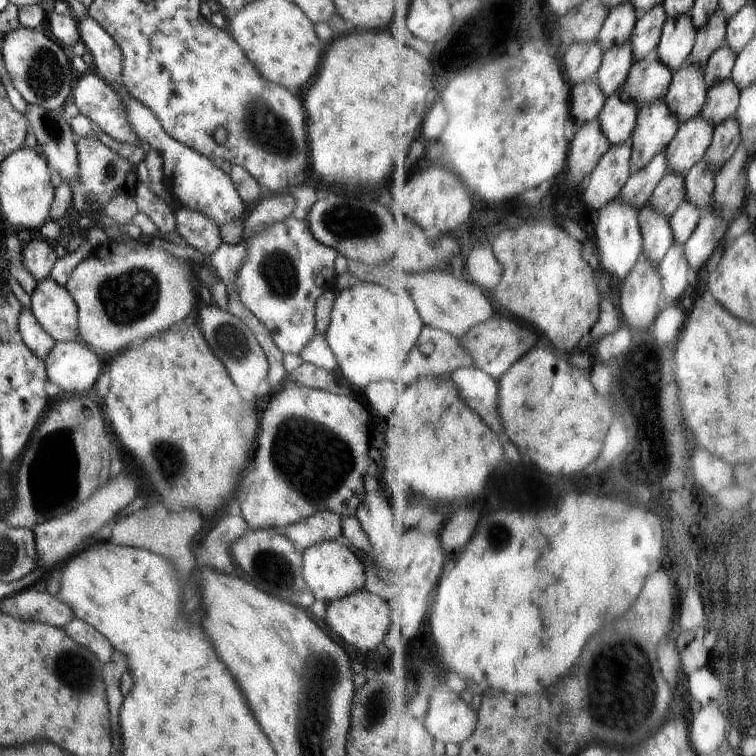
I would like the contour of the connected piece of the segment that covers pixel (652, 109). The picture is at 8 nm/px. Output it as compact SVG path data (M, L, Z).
M646 102L638 114L638 124L634 132L632 166L639 170L664 153L681 129L678 116L664 102Z

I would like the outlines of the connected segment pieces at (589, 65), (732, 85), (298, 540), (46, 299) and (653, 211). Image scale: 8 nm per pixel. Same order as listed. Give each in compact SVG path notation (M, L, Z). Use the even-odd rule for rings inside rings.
M598 41L592 42L592 44L576 42L574 46L569 46L564 62L574 87L580 82L596 79L606 53L604 48L598 46Z
M733 78L724 80L709 88L708 102L704 107L703 115L717 127L724 124L726 120L736 117L740 105L741 90L738 84Z
M329 511L316 512L316 515L281 527L278 531L303 552L316 544L334 541L341 535L339 517Z
M48 276L38 281L31 299L32 315L55 342L80 339L77 307L65 286Z
M651 202L644 210L641 210L640 222L644 235L643 256L652 262L662 264L670 248L674 246L671 220L664 218L662 212L654 206L654 202Z

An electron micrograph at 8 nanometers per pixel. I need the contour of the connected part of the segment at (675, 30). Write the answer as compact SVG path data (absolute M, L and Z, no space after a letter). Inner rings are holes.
M693 15L678 16L678 18L669 16L657 49L660 60L673 72L682 70L694 52L698 33L699 29Z

